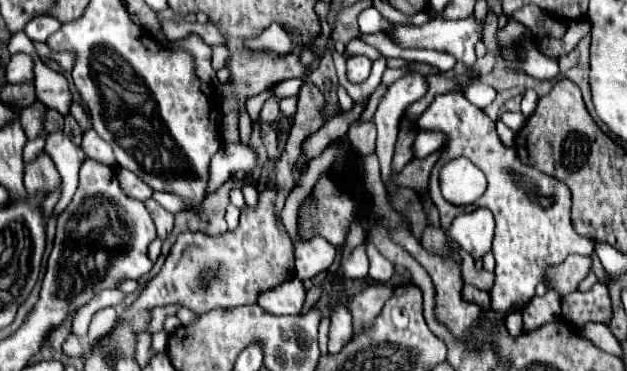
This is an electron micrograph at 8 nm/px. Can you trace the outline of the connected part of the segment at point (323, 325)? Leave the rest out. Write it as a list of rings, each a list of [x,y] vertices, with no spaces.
[[[324,316],[320,322],[318,329],[318,344],[321,351],[321,354],[324,355],[328,353],[328,333],[330,327],[330,316]]]

